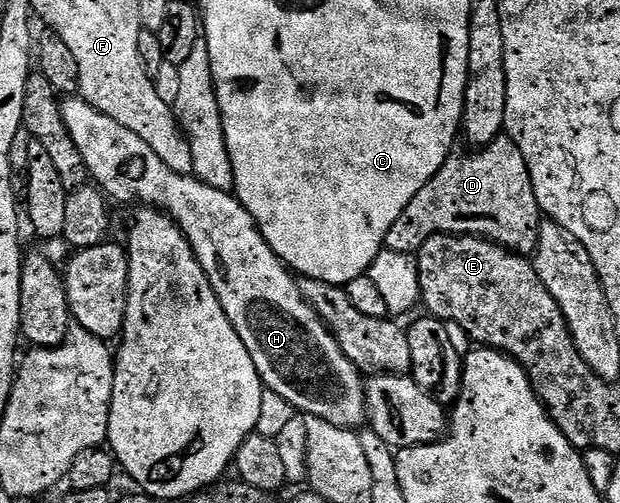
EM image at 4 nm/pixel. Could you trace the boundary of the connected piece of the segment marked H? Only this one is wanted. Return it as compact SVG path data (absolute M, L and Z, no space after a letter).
M67 97L62 100L62 104L65 129L69 129L69 137L73 137L77 144L94 186L116 204L150 205L156 211L162 211L179 226L181 233L185 233L217 293L217 301L221 301L221 309L225 309L225 317L229 317L233 329L237 329L237 337L241 337L245 349L249 349L249 357L253 357L253 365L257 365L257 373L264 388L283 397L296 412L304 416L313 415L341 427L362 428L368 422L364 372L359 371L357 365L349 361L349 357L345 357L341 345L337 345L323 319L303 300L296 276L280 261L277 253L269 249L253 217L234 194L213 189L213 185L205 185L194 174L177 173L177 169L153 153L153 149L149 149L149 145L145 145L145 141L141 141L133 129L125 129L125 125L93 109L93 105L86 103L83 98Z

